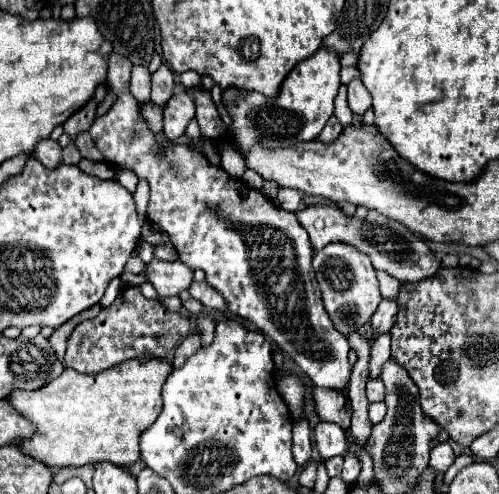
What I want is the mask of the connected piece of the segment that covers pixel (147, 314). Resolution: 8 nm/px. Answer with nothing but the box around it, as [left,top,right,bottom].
[63,286,189,374]

